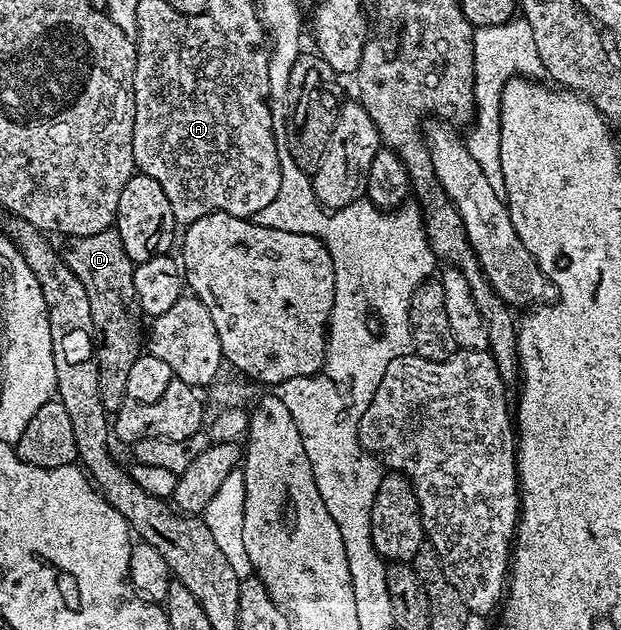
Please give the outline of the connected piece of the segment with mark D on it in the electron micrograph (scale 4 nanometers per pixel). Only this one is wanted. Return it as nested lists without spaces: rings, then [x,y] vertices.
[[[115,228],[103,230],[94,236],[72,238],[70,244],[72,254],[64,254],[64,263],[70,272],[74,272],[74,276],[78,276],[78,280],[82,280],[90,300],[90,316],[94,316],[98,339],[94,361],[100,369],[100,399],[105,410],[115,412],[128,396],[126,380],[130,376],[130,368],[134,368],[134,360],[138,360],[142,353],[142,311],[134,288],[134,264],[130,256],[126,256],[122,236],[118,236]]]

